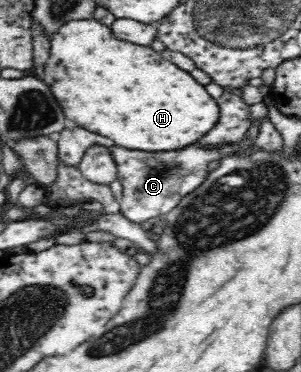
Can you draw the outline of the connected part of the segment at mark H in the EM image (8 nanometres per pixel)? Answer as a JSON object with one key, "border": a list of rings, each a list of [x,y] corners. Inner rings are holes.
{"border":[[[88,19],[88,20],[72,20],[68,23],[64,23],[60,27],[60,31],[54,35],[54,39],[50,41],[51,48],[49,51],[49,58],[43,65],[44,77],[43,82],[50,88],[52,95],[58,100],[60,107],[63,109],[65,116],[68,119],[78,124],[78,127],[83,127],[92,131],[92,133],[100,133],[108,139],[112,139],[116,145],[120,147],[132,149],[144,149],[144,151],[170,151],[170,149],[180,149],[184,145],[190,145],[194,141],[198,141],[200,137],[206,135],[208,129],[212,129],[218,121],[218,105],[216,101],[204,91],[204,87],[200,83],[196,83],[188,73],[180,71],[177,65],[166,61],[160,53],[156,53],[151,46],[136,45],[136,43],[130,43],[130,41],[122,41],[118,39],[110,26],[100,22],[99,20]]]}

